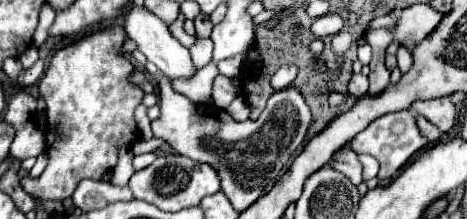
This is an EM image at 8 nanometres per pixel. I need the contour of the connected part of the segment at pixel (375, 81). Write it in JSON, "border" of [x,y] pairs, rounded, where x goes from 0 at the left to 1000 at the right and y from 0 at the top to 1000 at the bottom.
{"border":[[[801,265],[797,292],[792,292],[792,411],[788,411],[788,438],[792,447],[814,438],[827,411],[831,365],[835,365],[835,329],[822,301],[822,274],[814,283],[809,265]]]}

